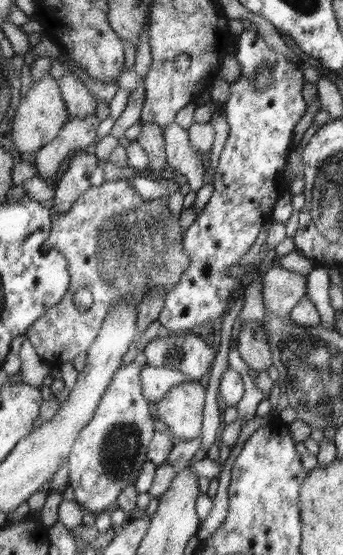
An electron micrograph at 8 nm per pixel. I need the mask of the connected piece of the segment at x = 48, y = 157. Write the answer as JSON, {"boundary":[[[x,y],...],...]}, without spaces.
{"boundary":[[[95,113],[83,119],[69,115],[62,132],[49,145],[32,155],[31,160],[36,165],[38,176],[43,180],[55,178],[55,172],[69,154],[77,150],[87,151],[91,144],[99,140],[99,124]]]}

